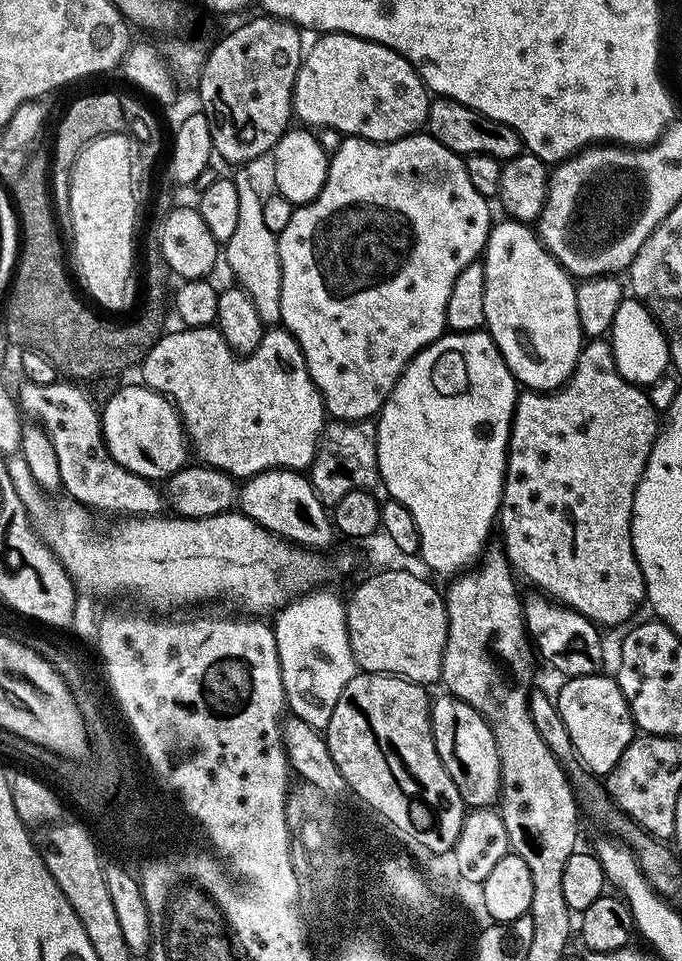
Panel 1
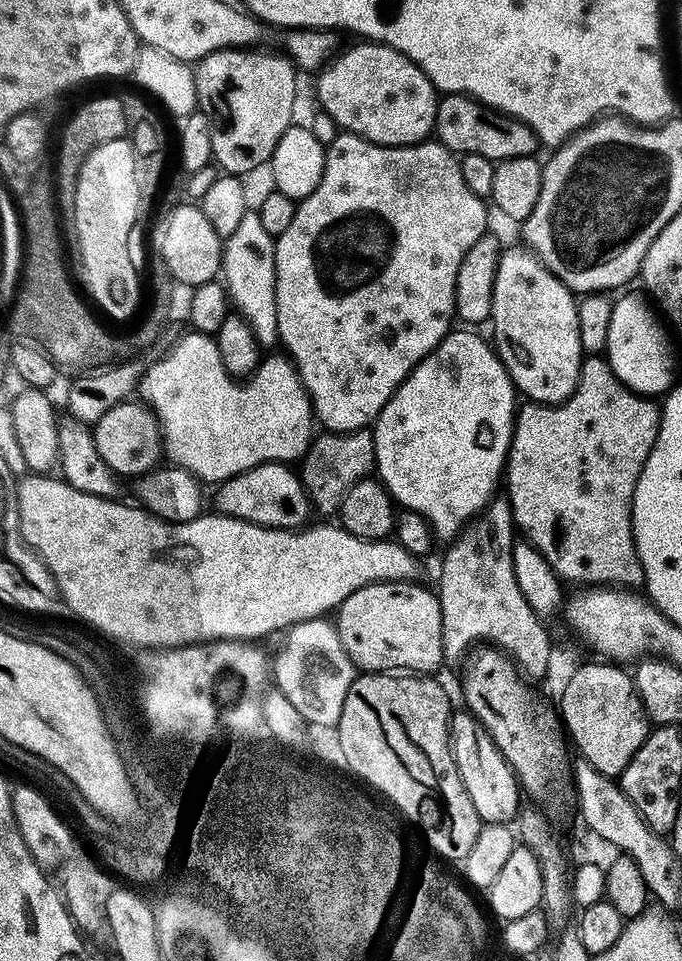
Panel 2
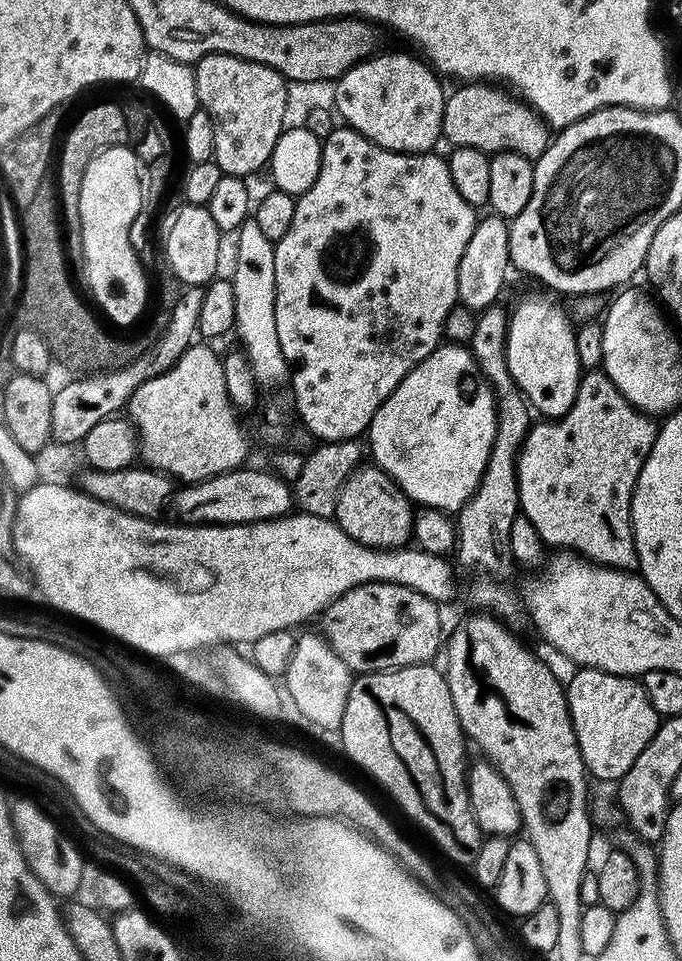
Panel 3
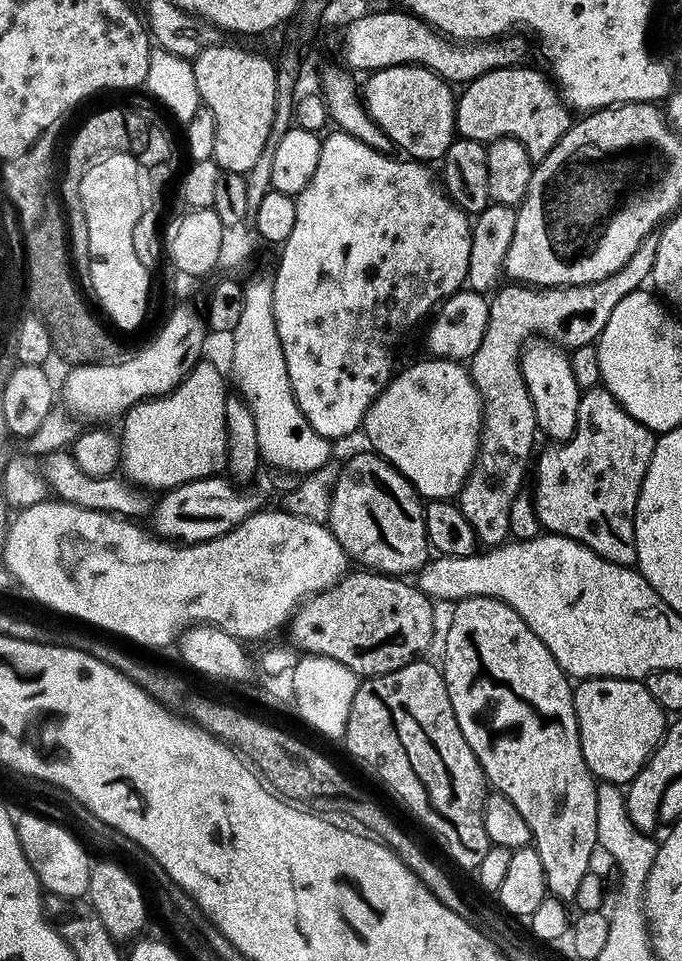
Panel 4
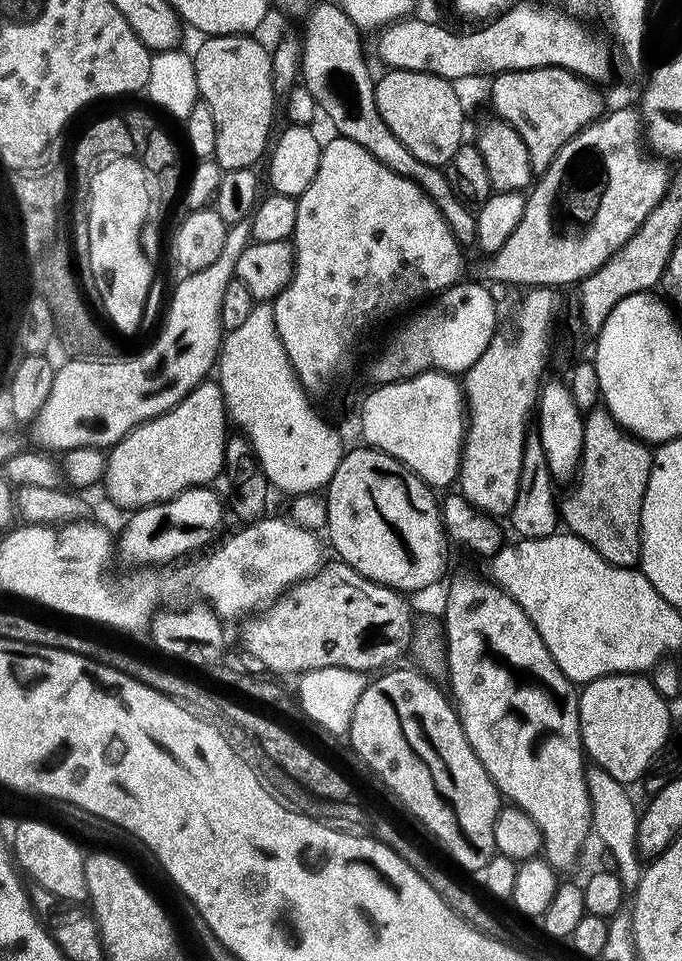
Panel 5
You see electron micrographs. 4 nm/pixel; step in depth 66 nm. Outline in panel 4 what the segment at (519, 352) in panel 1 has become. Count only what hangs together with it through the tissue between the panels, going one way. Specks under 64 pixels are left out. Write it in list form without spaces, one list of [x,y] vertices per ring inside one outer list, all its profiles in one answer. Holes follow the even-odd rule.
[[[544,340],[531,343],[521,355],[523,378],[534,402],[536,427],[549,436],[549,441],[563,442],[574,434],[578,422],[578,406],[582,389],[574,379],[571,357],[559,345]]]

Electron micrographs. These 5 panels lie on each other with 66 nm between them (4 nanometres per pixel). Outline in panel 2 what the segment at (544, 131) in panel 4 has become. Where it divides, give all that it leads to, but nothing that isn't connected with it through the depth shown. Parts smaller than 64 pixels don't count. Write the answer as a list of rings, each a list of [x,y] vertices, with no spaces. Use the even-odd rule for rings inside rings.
[[[444,94],[439,97],[434,136],[453,154],[482,154],[482,158],[490,158],[493,162],[530,156],[538,148],[536,135],[523,122],[515,120],[513,116],[506,116],[503,112],[495,112],[493,108],[487,108],[470,96],[459,94]]]

